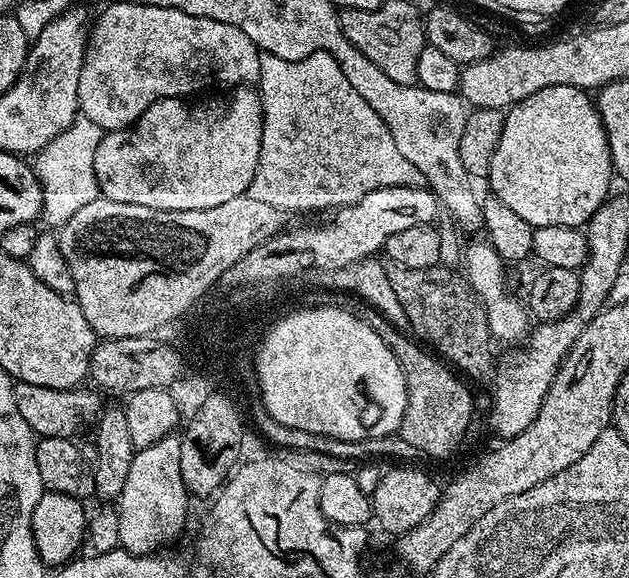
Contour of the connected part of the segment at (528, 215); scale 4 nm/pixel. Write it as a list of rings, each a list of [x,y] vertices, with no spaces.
[[[552,85],[532,93],[532,97],[524,97],[524,101],[505,112],[504,133],[500,135],[496,153],[492,153],[488,184],[494,190],[491,191],[493,198],[504,201],[504,205],[508,205],[508,209],[514,210],[519,217],[524,217],[528,225],[585,228],[596,209],[600,209],[611,194],[612,164],[606,130],[595,100],[586,95],[589,94],[580,87]]]

